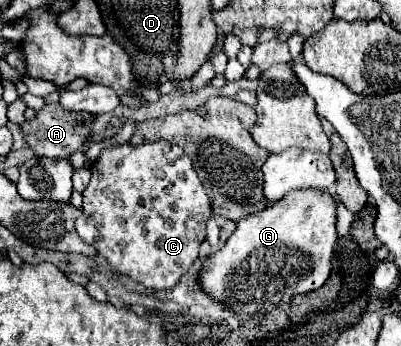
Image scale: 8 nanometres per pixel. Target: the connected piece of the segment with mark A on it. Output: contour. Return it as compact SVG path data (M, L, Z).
M49 103L45 105L33 121L21 123L21 135L25 143L39 155L39 157L51 157L51 159L63 159L71 157L75 151L85 149L85 145L91 139L91 125L95 117L91 113L83 111L67 111L61 107L61 103Z

